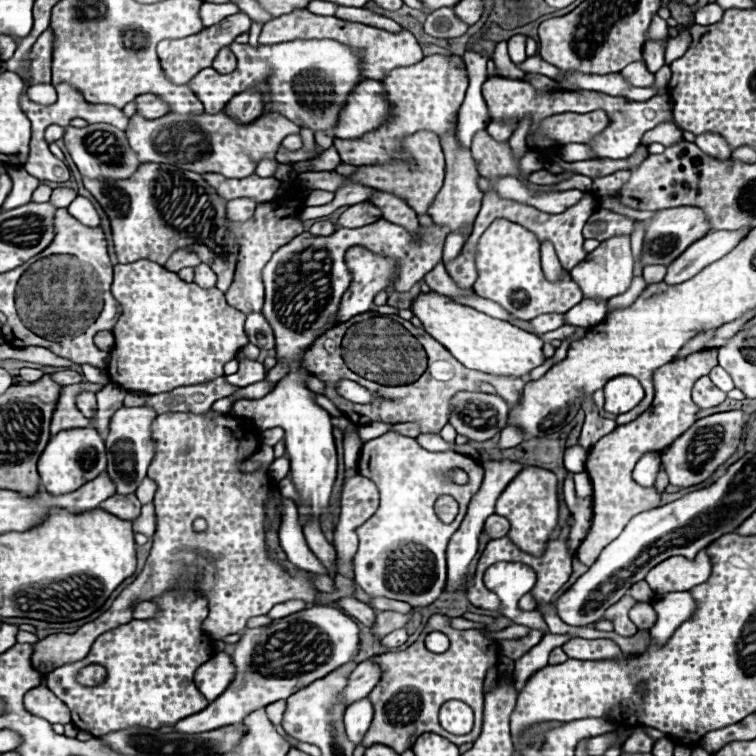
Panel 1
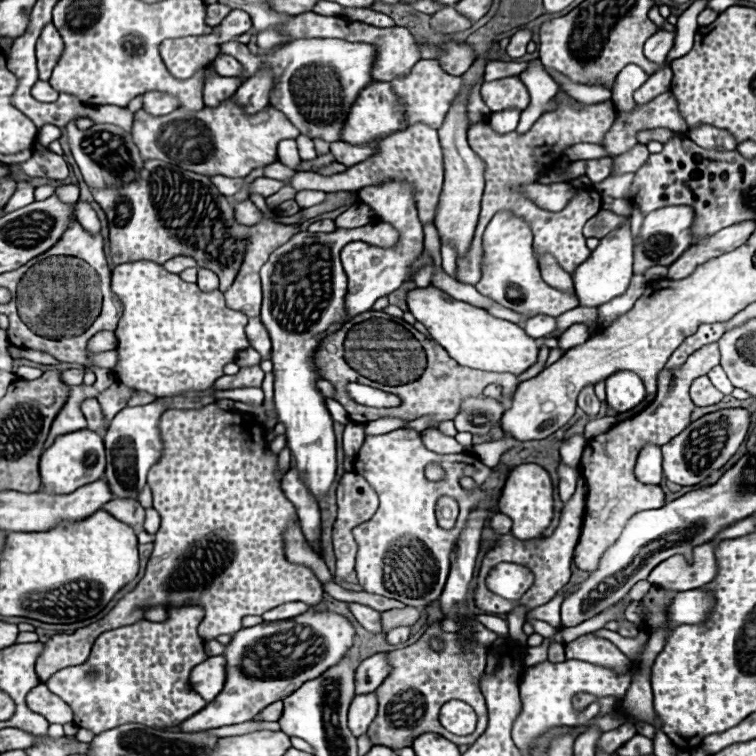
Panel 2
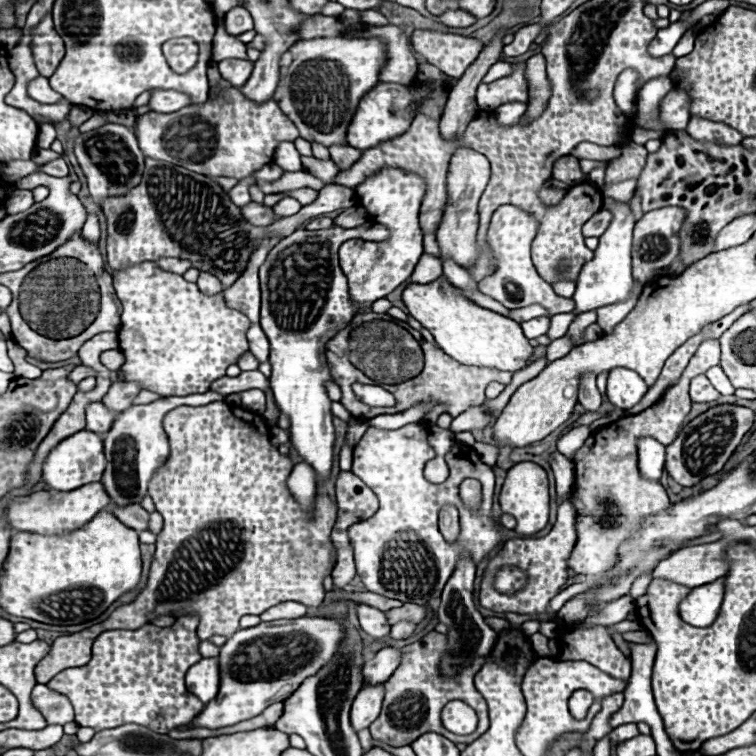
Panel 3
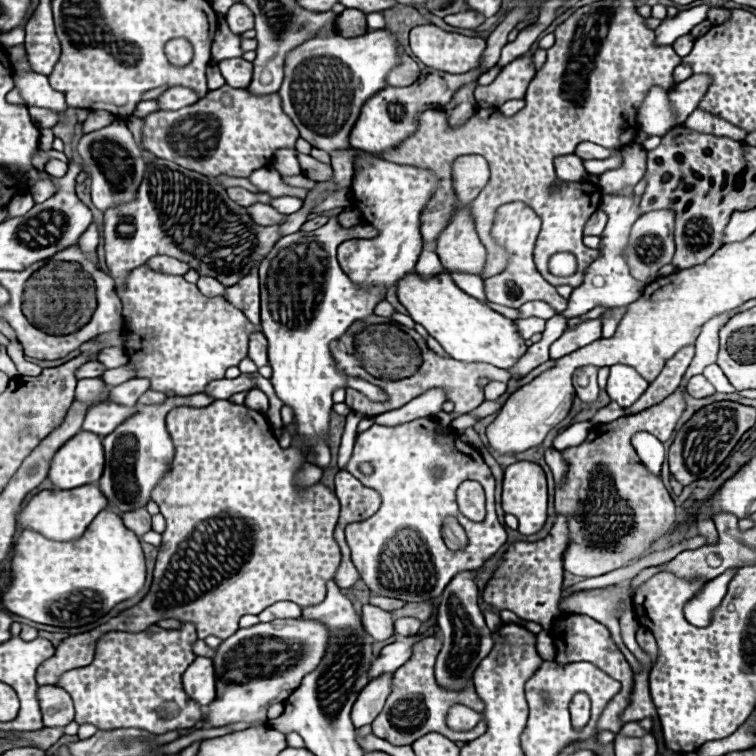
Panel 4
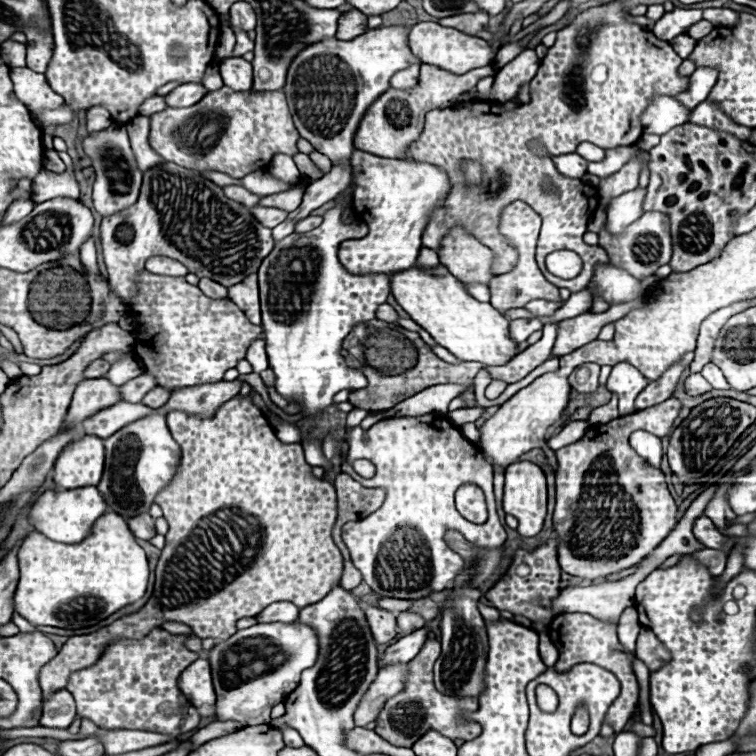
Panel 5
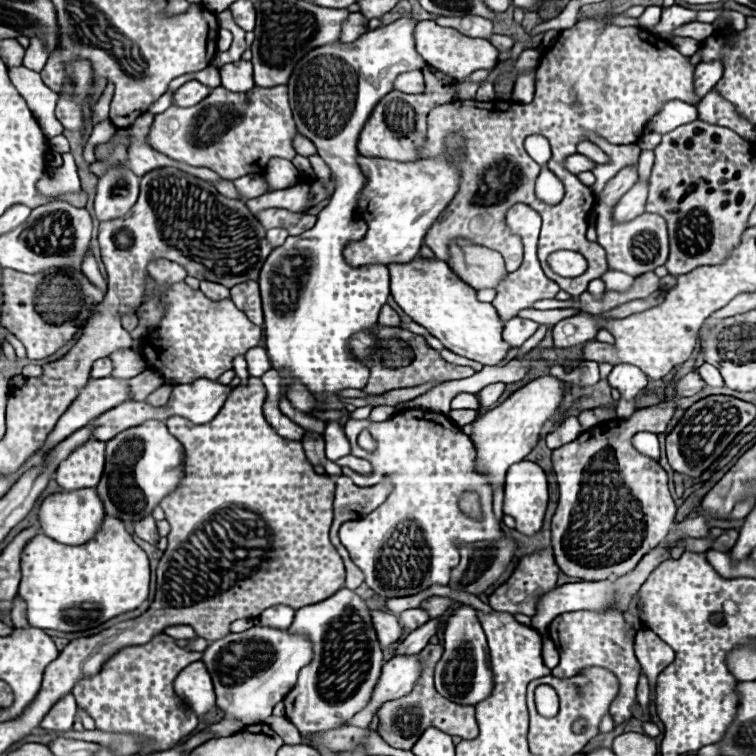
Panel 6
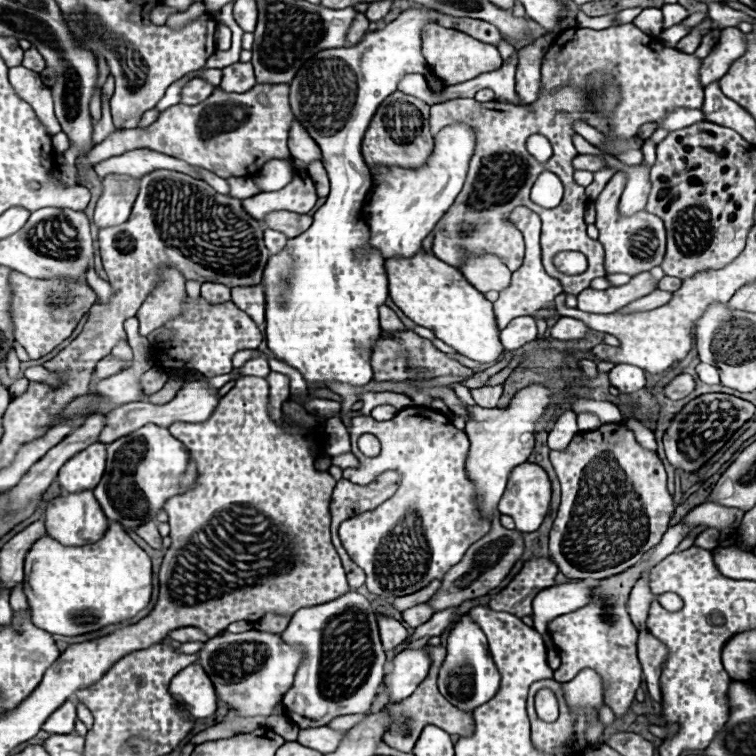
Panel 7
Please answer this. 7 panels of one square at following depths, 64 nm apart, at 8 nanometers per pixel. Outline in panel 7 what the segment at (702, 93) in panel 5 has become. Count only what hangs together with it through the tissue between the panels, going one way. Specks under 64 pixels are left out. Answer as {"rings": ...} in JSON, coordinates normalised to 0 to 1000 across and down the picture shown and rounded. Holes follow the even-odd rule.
{"rings":[[[958,37],[950,58],[929,82],[926,90],[929,111],[934,114],[944,106],[952,106],[963,95],[966,85],[976,79],[984,69],[987,69],[987,45],[979,42],[976,37]]]}

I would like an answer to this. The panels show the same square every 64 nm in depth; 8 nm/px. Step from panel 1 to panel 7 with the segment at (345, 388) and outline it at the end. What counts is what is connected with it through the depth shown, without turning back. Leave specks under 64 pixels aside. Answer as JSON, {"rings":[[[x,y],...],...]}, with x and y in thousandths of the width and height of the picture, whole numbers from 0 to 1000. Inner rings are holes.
{"rings":[[[540,11],[534,13],[521,29],[511,32],[511,37],[505,40],[497,40],[497,42],[487,42],[481,48],[481,53],[471,61],[463,61],[463,63],[439,63],[439,66],[426,66],[421,69],[418,74],[413,74],[399,90],[397,95],[392,98],[392,103],[384,108],[384,140],[386,140],[386,148],[389,153],[399,161],[399,167],[407,172],[407,177],[421,188],[421,193],[426,196],[426,214],[431,220],[431,228],[434,228],[434,235],[437,235],[437,257],[431,262],[431,270],[423,272],[415,283],[415,294],[413,299],[392,312],[389,317],[381,317],[378,328],[360,339],[354,344],[354,352],[349,357],[349,370],[347,370],[347,378],[349,378],[349,386],[352,386],[352,452],[354,452],[354,460],[360,466],[360,471],[365,476],[373,476],[378,479],[381,484],[392,487],[402,503],[407,505],[410,513],[421,513],[429,503],[444,503],[444,505],[458,505],[458,508],[484,508],[492,503],[492,484],[489,484],[489,471],[492,471],[492,463],[495,463],[495,455],[505,447],[503,444],[503,426],[500,426],[500,407],[511,399],[513,394],[513,368],[511,368],[511,360],[508,360],[508,339],[503,333],[497,333],[495,328],[489,328],[489,317],[487,317],[487,299],[484,296],[474,296],[476,294],[476,275],[479,275],[479,265],[484,262],[484,254],[489,251],[492,246],[492,233],[489,233],[489,225],[479,209],[479,183],[481,183],[481,175],[487,172],[489,167],[489,159],[492,153],[497,151],[500,140],[519,124],[524,122],[532,101],[537,98],[563,98],[566,95],[566,85],[558,74],[558,45],[561,45],[561,37],[566,32],[577,32],[577,19],[574,13],[569,11]]]}

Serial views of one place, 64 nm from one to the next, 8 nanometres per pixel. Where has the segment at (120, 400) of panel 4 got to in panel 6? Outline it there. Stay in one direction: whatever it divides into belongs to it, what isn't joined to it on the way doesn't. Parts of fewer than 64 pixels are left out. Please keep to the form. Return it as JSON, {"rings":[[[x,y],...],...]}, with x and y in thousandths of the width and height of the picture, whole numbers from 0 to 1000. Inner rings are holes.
{"rings":[[[190,489],[188,495],[183,495],[183,497],[177,497],[177,500],[172,503],[175,526],[183,529],[183,532],[188,532],[188,529],[193,529],[204,516],[209,516],[214,508],[217,508],[214,497],[209,497],[206,492]]]}

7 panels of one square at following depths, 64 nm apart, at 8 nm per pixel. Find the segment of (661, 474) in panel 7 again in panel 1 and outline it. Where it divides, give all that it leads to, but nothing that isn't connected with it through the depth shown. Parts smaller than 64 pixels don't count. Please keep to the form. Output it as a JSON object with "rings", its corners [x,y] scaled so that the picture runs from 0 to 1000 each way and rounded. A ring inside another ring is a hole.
{"rings":[[[934,460],[929,466],[918,466],[918,468],[907,471],[905,476],[892,476],[892,479],[884,479],[876,487],[870,487],[865,492],[868,524],[865,524],[860,542],[854,542],[852,548],[847,548],[841,556],[836,556],[831,561],[815,563],[812,571],[796,577],[778,595],[775,624],[786,643],[786,651],[783,651],[783,675],[786,677],[783,677],[780,701],[762,728],[762,735],[772,749],[786,746],[786,741],[794,735],[796,725],[802,725],[802,720],[807,720],[812,712],[820,709],[823,698],[831,693],[831,688],[836,683],[873,669],[873,653],[868,646],[849,646],[847,640],[841,640],[836,635],[839,614],[854,598],[865,598],[865,595],[873,598],[876,593],[886,590],[902,571],[907,571],[907,566],[913,566],[913,561],[921,558],[921,545],[926,540],[915,532],[913,516],[915,516],[918,505],[926,497],[939,495],[939,487],[944,487],[947,481],[950,481],[947,460]]]}

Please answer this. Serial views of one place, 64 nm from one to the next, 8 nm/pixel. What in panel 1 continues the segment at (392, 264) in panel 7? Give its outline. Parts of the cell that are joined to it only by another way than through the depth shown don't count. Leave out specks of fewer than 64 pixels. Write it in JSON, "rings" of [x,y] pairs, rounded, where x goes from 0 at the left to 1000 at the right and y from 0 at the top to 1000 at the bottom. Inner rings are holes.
{"rings":[[[566,386],[566,389],[553,389],[545,397],[545,413],[556,426],[561,429],[561,437],[577,447],[585,458],[595,463],[595,468],[614,481],[616,487],[656,495],[656,497],[693,497],[704,487],[720,481],[720,468],[717,468],[717,450],[685,431],[677,431],[675,426],[656,423],[643,418],[640,413],[632,413],[622,405],[611,405],[601,399],[593,392]]]}

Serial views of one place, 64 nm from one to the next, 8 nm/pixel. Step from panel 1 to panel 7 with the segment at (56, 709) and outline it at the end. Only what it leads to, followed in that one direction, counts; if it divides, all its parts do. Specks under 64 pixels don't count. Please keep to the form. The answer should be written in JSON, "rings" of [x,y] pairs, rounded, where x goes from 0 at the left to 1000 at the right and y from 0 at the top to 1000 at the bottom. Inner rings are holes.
{"rings":[[[90,926],[82,937],[77,937],[56,960],[63,971],[95,971],[101,955],[101,931]]]}

